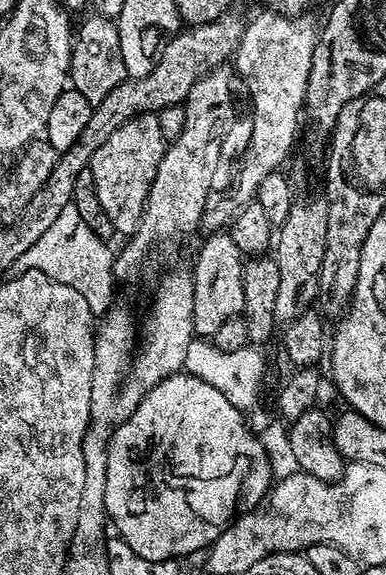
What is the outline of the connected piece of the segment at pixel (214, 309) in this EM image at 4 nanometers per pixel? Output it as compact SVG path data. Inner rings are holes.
M215 231L208 237L211 238L200 247L193 264L193 327L203 339L214 338L217 327L221 327L225 319L240 316L245 303L245 254L233 243L230 232Z

